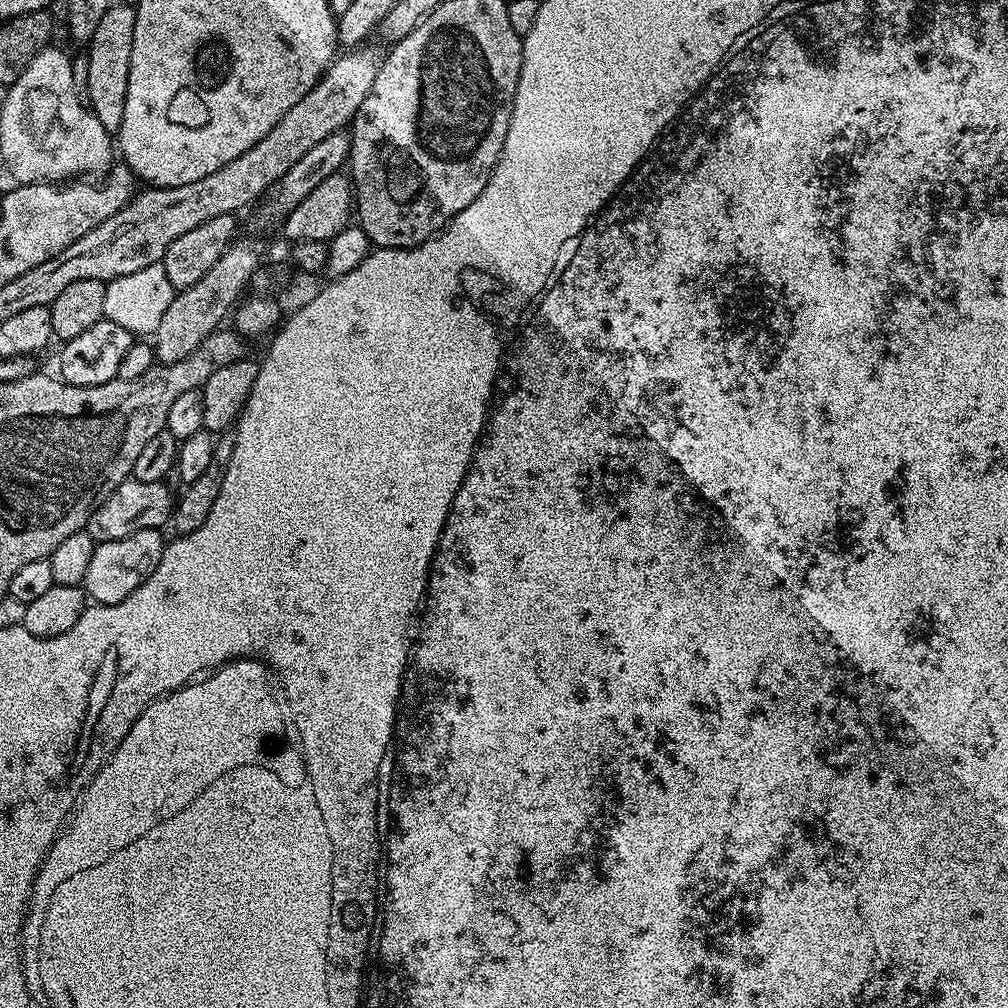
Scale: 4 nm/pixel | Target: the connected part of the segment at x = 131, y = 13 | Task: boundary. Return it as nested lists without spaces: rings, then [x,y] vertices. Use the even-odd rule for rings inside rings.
[[[113,3],[106,10],[98,30],[94,30],[94,38],[86,45],[86,55],[90,62],[90,98],[87,105],[110,134],[119,133],[122,114],[126,114],[126,90],[130,82],[130,54],[134,46],[135,21],[136,10],[131,3]]]

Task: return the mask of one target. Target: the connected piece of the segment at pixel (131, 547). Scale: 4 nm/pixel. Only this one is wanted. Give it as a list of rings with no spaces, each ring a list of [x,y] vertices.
[[[151,528],[138,530],[138,534],[130,534],[130,538],[118,538],[114,542],[97,544],[82,585],[85,593],[98,604],[122,602],[122,598],[138,590],[138,586],[142,586],[142,582],[146,582],[146,578],[154,574],[158,562],[162,562],[162,554],[166,547],[164,534],[161,529]]]

